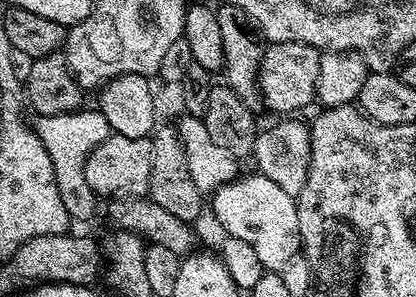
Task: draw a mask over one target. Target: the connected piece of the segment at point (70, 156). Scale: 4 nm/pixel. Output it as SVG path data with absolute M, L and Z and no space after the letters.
M80 110L69 114L53 114L52 116L39 116L34 121L35 133L41 138L41 142L46 144L46 150L50 154L50 162L53 163L54 176L60 179L62 190L62 202L66 212L76 223L85 222L91 219L99 202L98 193L89 186L88 179L85 178L85 162L88 160L94 145L108 140L111 135L111 127L105 118L105 114L98 110Z

